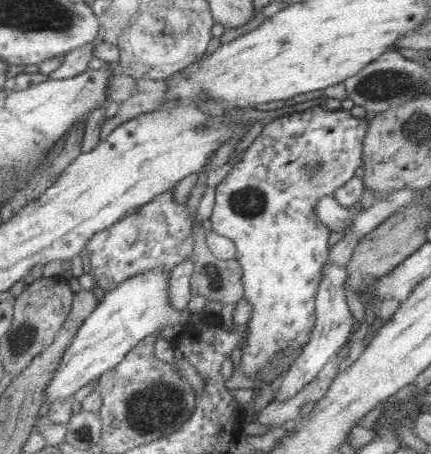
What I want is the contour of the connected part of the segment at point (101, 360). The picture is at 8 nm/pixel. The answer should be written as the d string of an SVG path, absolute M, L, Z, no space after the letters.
M172 269L146 271L105 293L97 309L86 319L77 337L65 351L61 369L54 374L53 381L46 388L45 402L48 405L72 400L72 395L76 395L84 385L113 370L142 339L156 333L160 326L164 329L166 326L188 325L191 313L177 311L170 303L170 274Z

